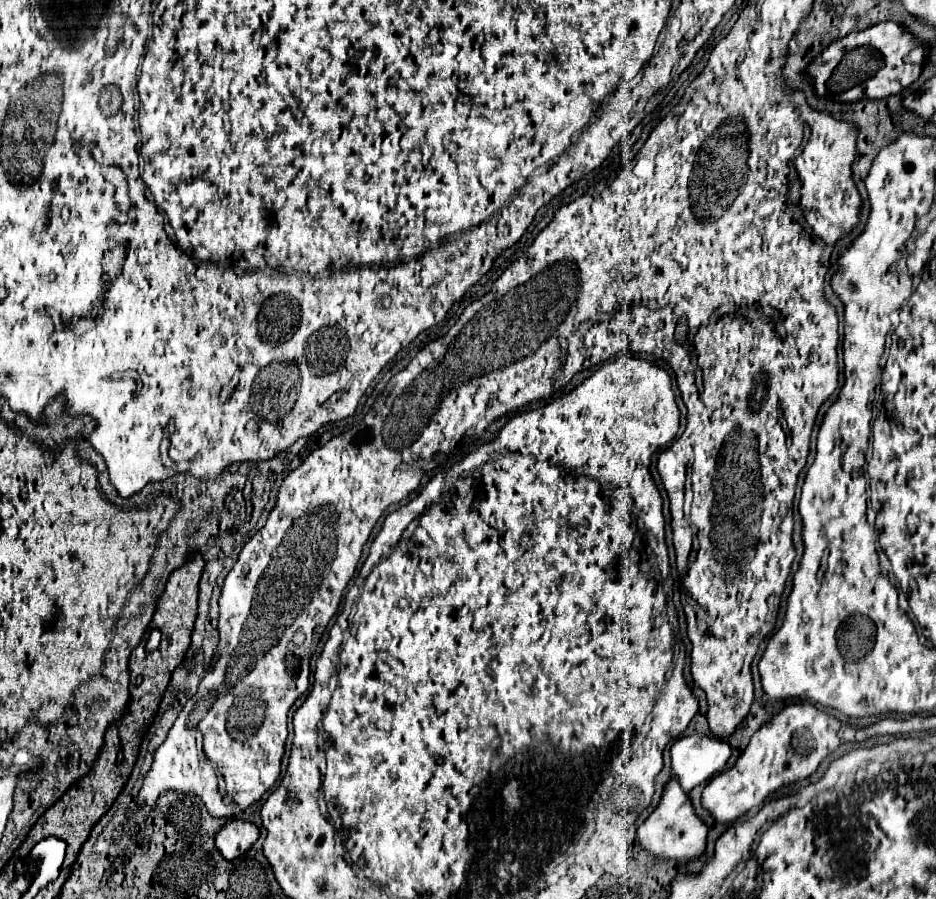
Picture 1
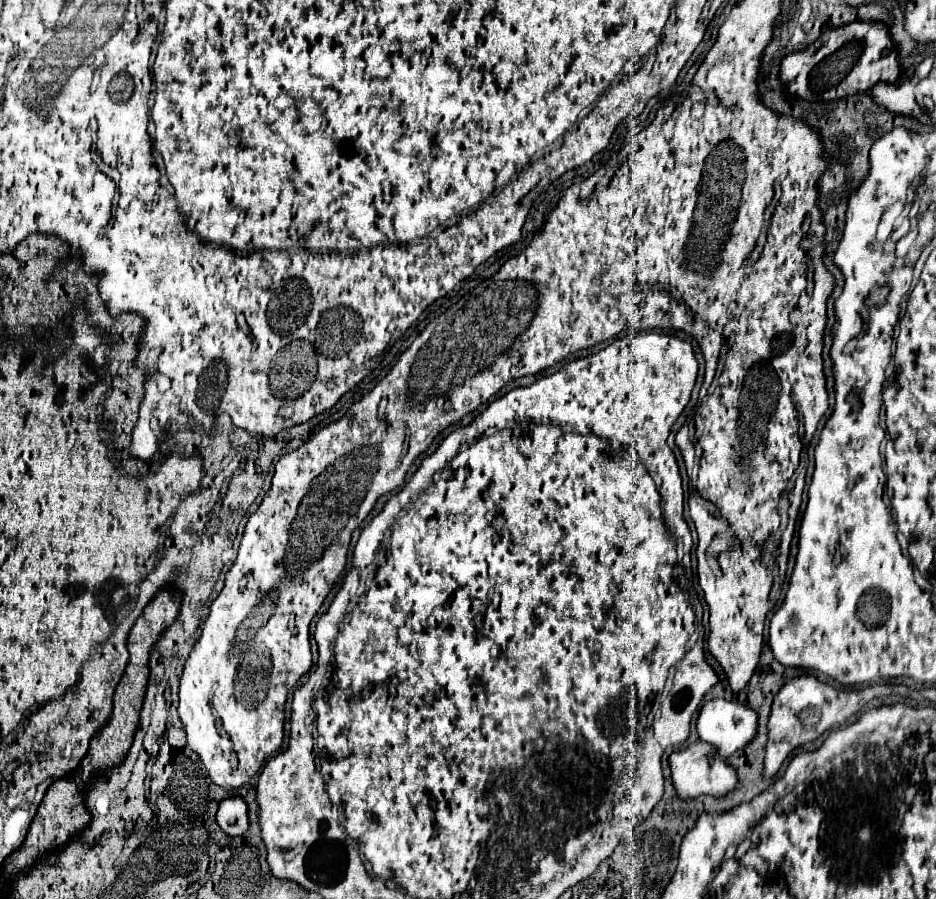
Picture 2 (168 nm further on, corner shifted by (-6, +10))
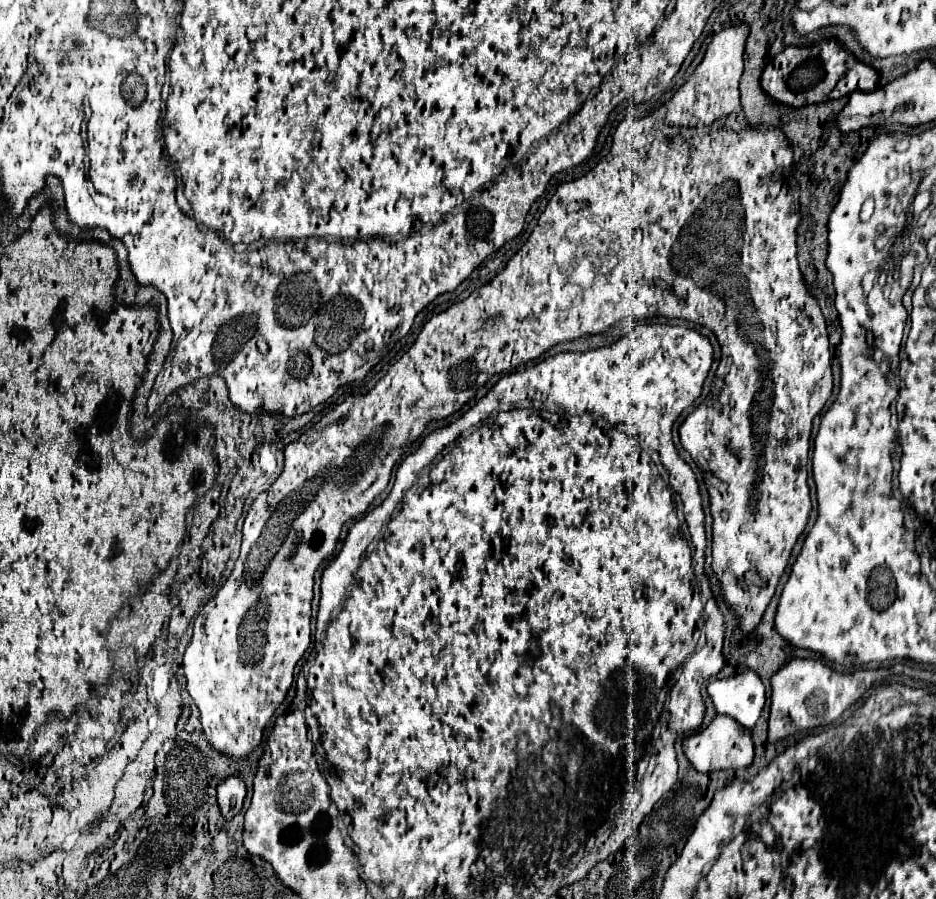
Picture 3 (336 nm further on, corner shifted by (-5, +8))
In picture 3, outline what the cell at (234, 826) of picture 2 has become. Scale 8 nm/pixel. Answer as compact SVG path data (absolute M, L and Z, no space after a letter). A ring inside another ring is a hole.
M238 775L226 777L216 787L216 799L224 819L232 819L236 813L240 813L244 805L244 797L246 797L246 787Z

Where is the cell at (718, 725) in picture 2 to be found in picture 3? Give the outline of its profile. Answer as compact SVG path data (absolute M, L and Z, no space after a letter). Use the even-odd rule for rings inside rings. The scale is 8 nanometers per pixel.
M746 669L726 679L714 679L708 685L708 695L716 713L730 715L740 725L752 729L764 707L764 685L754 669Z

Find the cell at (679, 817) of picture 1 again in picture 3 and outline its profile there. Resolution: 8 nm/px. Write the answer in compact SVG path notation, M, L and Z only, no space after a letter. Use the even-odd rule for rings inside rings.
M716 715L714 721L698 731L692 733L684 739L684 753L688 757L688 761L704 773L710 771L720 771L720 769L740 769L740 767L748 767L754 759L754 741L750 737L750 731L746 727L742 727L740 723L736 723L732 717L728 715Z

